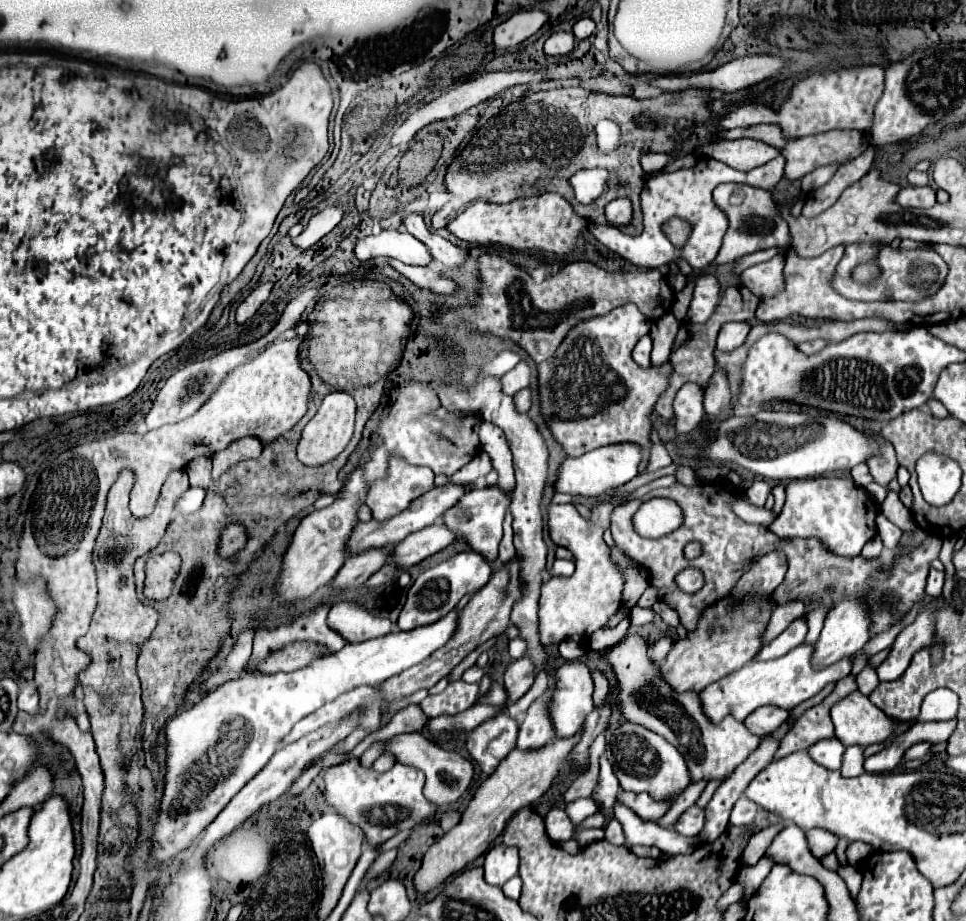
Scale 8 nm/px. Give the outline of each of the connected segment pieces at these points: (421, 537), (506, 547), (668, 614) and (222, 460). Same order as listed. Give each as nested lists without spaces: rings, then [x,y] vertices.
[[[445,523],[429,525],[421,531],[415,531],[413,535],[407,535],[401,543],[395,545],[391,559],[397,563],[397,567],[411,567],[437,551],[449,547],[457,539],[455,531],[449,531]]]
[[[507,513],[505,517],[505,523],[503,523],[503,529],[505,529],[505,535],[501,539],[501,545],[499,545],[499,563],[505,563],[505,561],[511,561],[513,555],[515,555],[515,547],[513,544],[513,531],[511,531],[511,513]]]
[[[658,600],[658,602],[656,602],[656,610],[654,611],[670,627],[676,628],[680,624],[677,612],[670,608],[665,602]]]
[[[243,437],[233,441],[225,451],[217,451],[213,455],[213,479],[217,479],[227,467],[245,461],[245,459],[259,459],[261,455],[261,441],[257,437]]]

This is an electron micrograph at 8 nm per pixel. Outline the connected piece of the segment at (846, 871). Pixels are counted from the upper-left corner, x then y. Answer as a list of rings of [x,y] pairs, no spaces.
[[[841,867],[837,873],[845,879],[845,883],[847,883],[847,887],[849,887],[851,897],[853,897],[853,899],[857,899],[859,889],[861,889],[861,881],[863,881],[863,875],[859,873],[859,869],[855,869],[855,867]]]

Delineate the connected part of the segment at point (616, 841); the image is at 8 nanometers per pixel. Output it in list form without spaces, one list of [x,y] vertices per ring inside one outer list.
[[[611,819],[607,825],[605,825],[605,839],[613,845],[625,845],[631,849],[631,845],[627,843],[625,839],[625,833],[623,833],[623,827],[621,823],[617,823],[617,819]]]

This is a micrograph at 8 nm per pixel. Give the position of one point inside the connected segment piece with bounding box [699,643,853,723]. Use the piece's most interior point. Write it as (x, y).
(786, 681)

